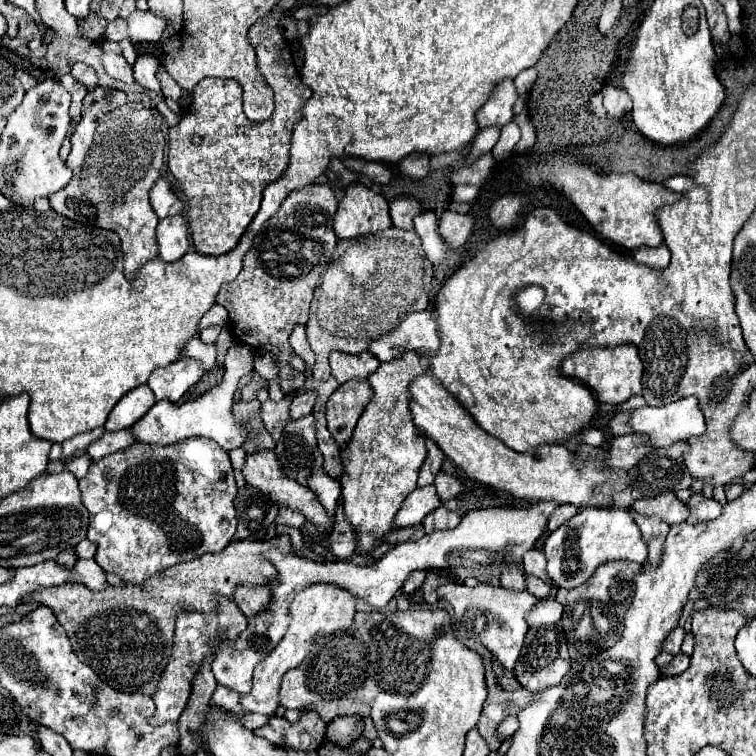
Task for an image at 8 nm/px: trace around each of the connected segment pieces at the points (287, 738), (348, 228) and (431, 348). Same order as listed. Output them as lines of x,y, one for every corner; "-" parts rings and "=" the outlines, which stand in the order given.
304,712
298,722
288,722
284,716
272,716
266,726
254,730
256,736
270,740
276,748
288,750
318,750
324,742
326,722
316,712
=
360,182
346,188
346,196
342,198
334,218
334,232
340,240
374,234
390,226
392,218
388,214
388,202
380,194
=
432,310
412,312
406,320
394,328
382,340
370,344
370,352
380,362
390,362
392,358
402,356
406,350
422,350
422,352
436,352
440,346
438,324

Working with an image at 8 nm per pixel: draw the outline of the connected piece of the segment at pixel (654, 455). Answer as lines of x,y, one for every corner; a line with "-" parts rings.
680,440
680,442
672,444
670,448
656,448
650,454
646,454
646,458
640,460
630,470
630,486
624,492
614,496
614,508
628,508
638,498
650,498
650,496
656,496
662,492
678,492
678,490
690,488
694,480
692,480
690,472
686,470
686,464
682,458
684,448
688,448
688,442

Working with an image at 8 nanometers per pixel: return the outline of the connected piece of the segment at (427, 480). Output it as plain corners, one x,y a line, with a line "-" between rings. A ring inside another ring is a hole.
426,438
426,444
428,444
428,456
426,456
426,462
424,462
422,468
420,468
418,486
434,484
434,476
440,472
440,468
442,468
442,460
444,460
444,452
436,446
434,440

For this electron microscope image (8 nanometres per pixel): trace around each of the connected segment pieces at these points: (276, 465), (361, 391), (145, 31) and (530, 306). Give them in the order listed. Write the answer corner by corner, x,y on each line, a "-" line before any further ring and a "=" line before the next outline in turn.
258,450
254,454
246,454
246,460
244,460
244,466
242,466
242,476
246,480
248,486
254,486
254,490
258,490
260,494
268,494
272,498
272,502
276,502
280,508
290,508
290,510
296,510
300,512
308,522
314,522
318,528
330,532
332,530
332,518
326,514
324,506
318,502
316,494
308,488
308,486
302,486
290,478
286,478
286,474
282,472
280,468
280,462
278,462
278,456
274,450
=
350,380
342,384
336,392
332,392
326,404
326,418
328,418
328,430
338,446
344,444
354,432
354,426
360,414
364,412
366,404
370,402
372,394
374,392
368,380
=
134,10
128,18
128,38
132,44
158,42
166,32
166,28
168,28
168,22
162,16
152,14
150,10
146,12
=
532,284
532,286
518,290
518,294
514,294
514,304
526,318
534,318
538,308
544,304
544,296
546,296
544,288

